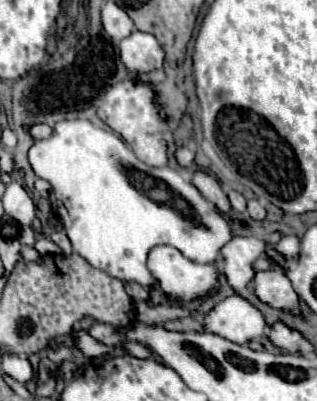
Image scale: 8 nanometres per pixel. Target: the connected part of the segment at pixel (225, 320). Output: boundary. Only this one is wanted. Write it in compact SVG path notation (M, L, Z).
M239 294L225 298L205 316L207 332L219 334L237 344L247 344L251 338L263 336L265 326L267 322L261 310Z

